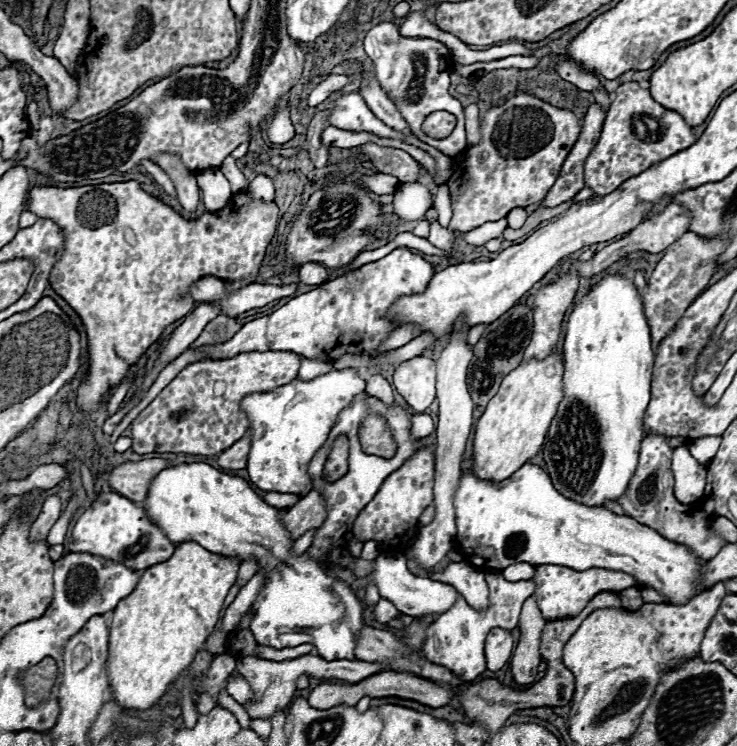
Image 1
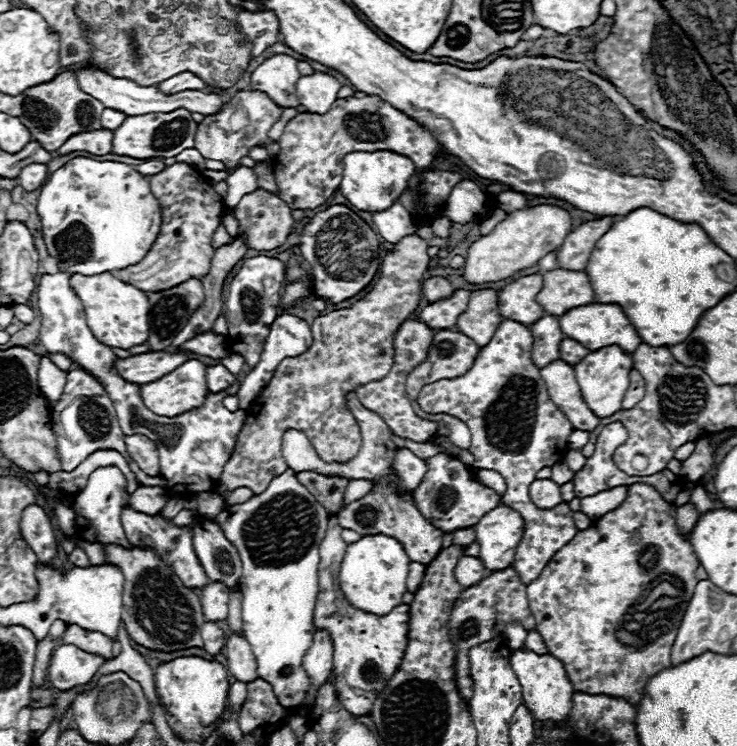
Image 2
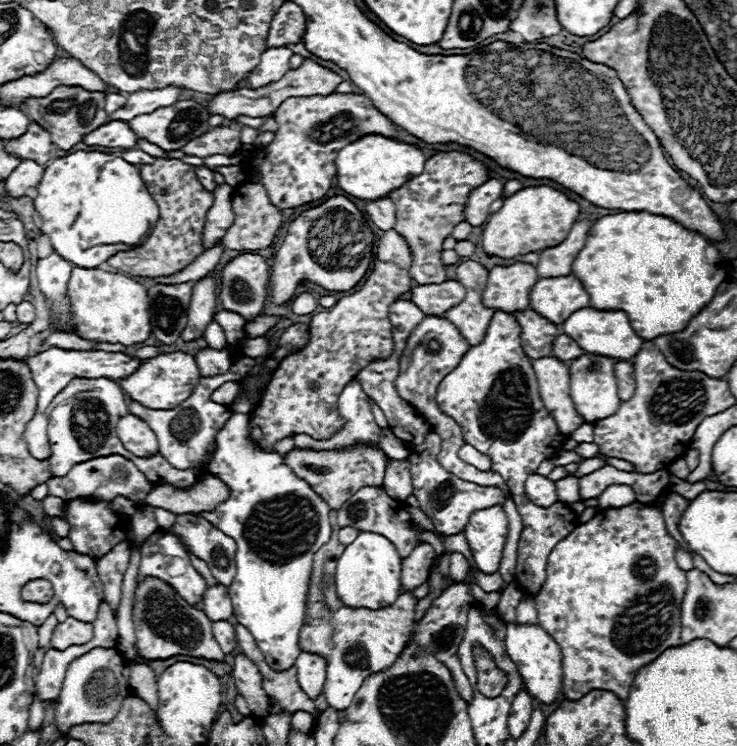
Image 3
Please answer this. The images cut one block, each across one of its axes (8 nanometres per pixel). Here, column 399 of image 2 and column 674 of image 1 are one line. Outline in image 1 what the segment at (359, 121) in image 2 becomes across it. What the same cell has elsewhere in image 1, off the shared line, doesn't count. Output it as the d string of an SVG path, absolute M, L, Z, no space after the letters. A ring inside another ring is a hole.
M636 82L618 86L616 98L604 120L604 128L598 144L590 152L584 166L586 186L594 190L596 196L606 196L614 192L624 180L638 176L648 170L654 162L660 162L696 142L694 128L684 122L678 112L672 112L652 100L650 92L640 88Z

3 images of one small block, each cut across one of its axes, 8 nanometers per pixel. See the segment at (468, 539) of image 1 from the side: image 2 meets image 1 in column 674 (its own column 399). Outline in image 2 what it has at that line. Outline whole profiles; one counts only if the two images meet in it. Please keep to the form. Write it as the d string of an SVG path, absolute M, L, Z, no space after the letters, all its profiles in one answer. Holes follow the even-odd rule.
M368 534L358 542L352 542L346 548L342 566L340 566L340 590L356 608L372 614L388 614L392 608L402 604L402 594L406 592L406 576L408 576L410 558L404 546L384 534Z

